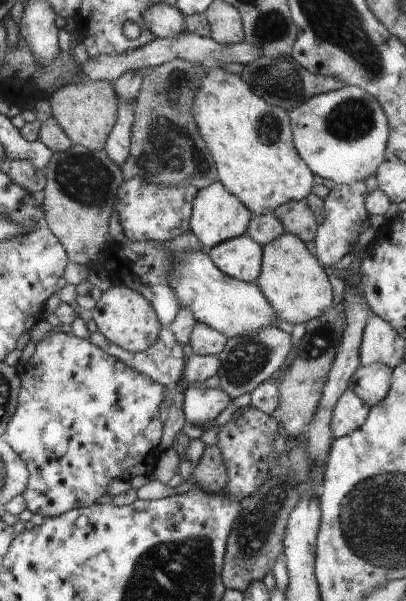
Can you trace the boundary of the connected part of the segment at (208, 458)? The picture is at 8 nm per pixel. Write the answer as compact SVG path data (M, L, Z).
M208 445L197 465L193 475L196 485L200 485L210 493L220 493L228 482L227 468L218 445Z

